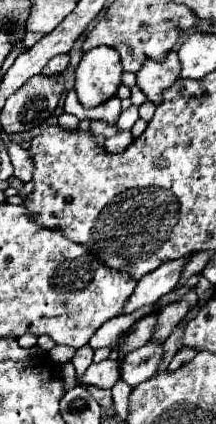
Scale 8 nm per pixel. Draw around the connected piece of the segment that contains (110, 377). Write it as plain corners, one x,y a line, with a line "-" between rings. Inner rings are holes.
106,359
102,363
92,363
86,373
82,375
82,385
94,385
100,389
112,389
114,383
120,379
120,365
118,361

